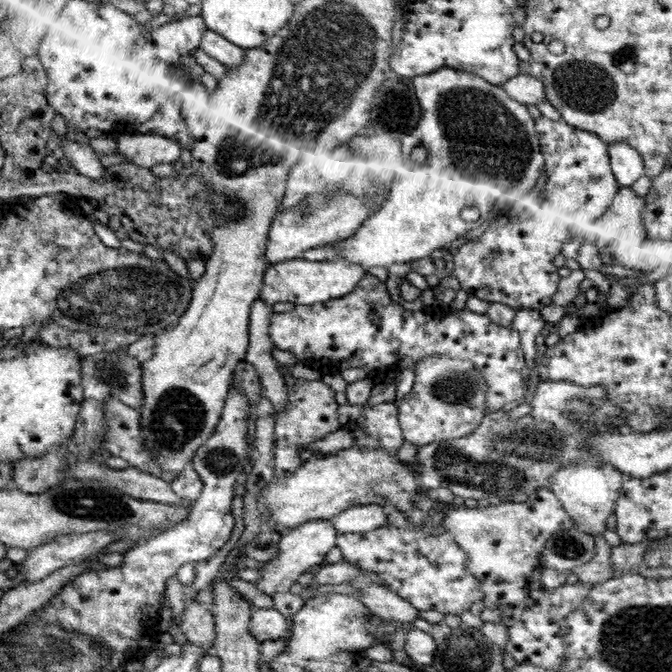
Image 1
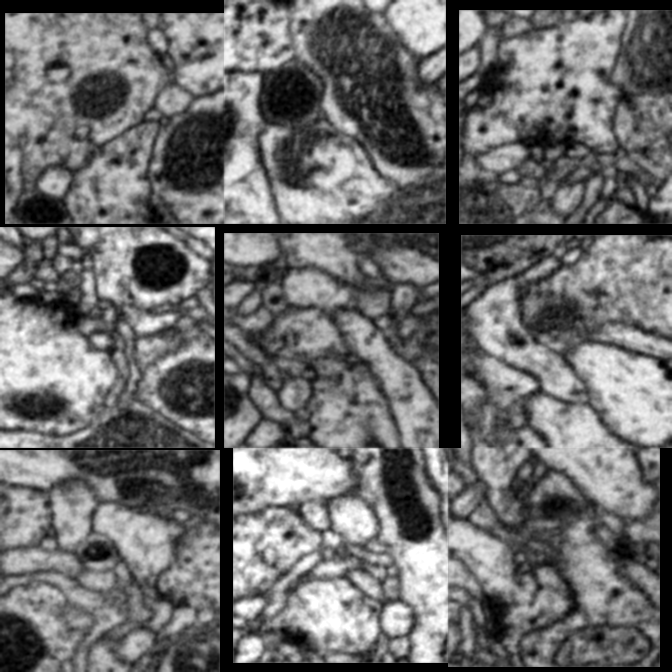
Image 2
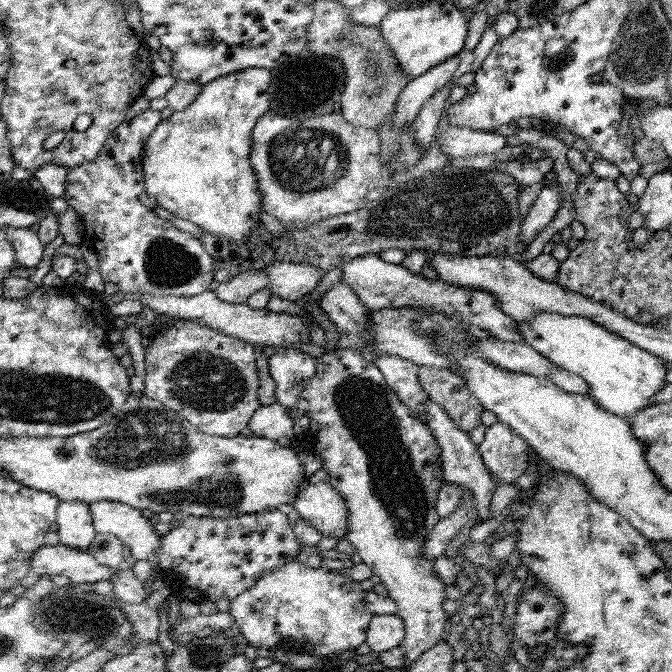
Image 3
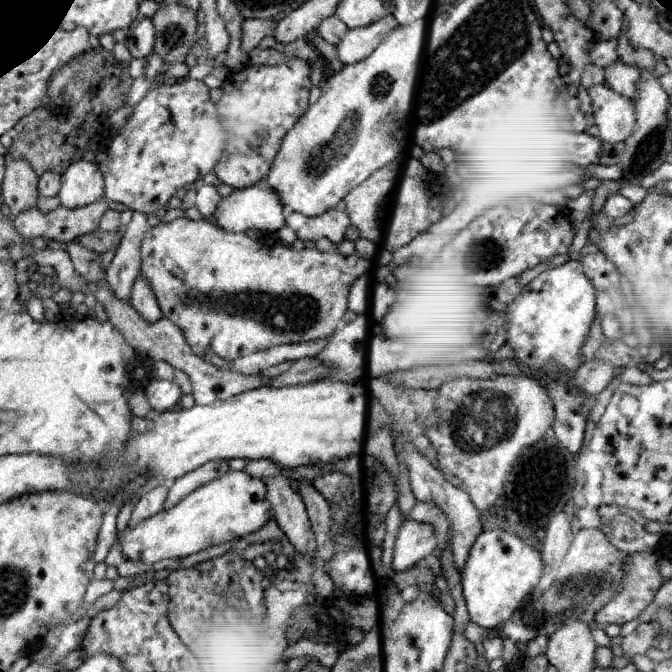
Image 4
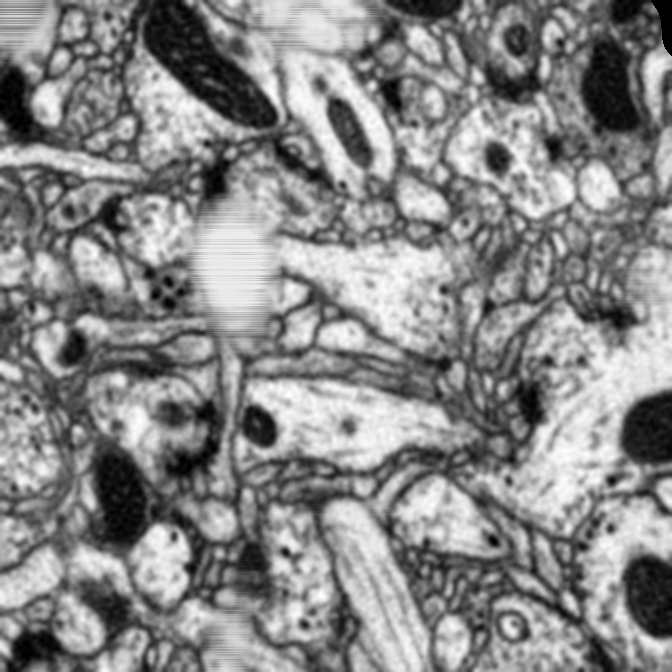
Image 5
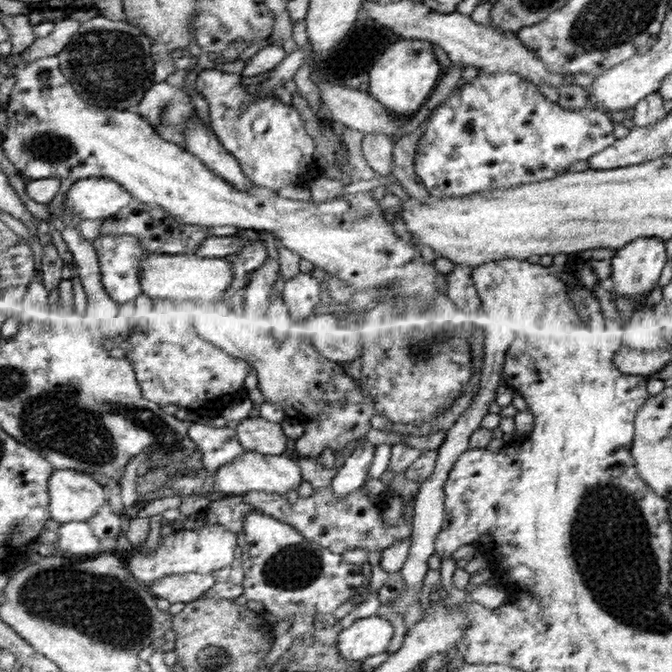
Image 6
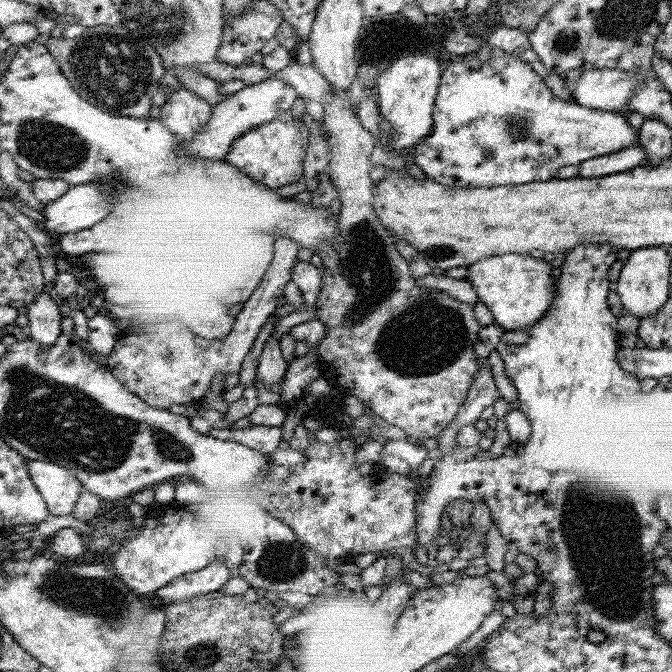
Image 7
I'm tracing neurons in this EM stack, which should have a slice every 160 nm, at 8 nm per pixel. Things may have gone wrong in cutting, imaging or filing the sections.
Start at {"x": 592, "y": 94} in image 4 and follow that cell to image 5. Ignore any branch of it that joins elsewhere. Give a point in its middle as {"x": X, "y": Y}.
{"x": 47, "y": 103}

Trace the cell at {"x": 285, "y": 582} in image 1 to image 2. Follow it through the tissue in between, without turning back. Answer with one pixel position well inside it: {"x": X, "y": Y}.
{"x": 350, "y": 517}

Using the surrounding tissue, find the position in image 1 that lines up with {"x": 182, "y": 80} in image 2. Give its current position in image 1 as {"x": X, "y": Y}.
{"x": 501, "y": 71}

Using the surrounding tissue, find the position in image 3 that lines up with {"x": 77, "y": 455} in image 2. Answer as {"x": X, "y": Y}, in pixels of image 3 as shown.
{"x": 81, "y": 454}

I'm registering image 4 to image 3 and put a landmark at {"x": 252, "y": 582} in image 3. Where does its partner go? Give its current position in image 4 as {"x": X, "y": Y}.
{"x": 206, "y": 118}

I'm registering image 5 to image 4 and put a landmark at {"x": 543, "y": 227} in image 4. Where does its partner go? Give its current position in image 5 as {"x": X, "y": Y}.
{"x": 122, "y": 220}

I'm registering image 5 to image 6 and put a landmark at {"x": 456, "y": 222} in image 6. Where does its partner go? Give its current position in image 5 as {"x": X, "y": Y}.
{"x": 319, "y": 506}

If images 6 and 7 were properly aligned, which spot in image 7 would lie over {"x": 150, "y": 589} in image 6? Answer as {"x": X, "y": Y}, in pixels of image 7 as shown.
{"x": 143, "y": 589}

